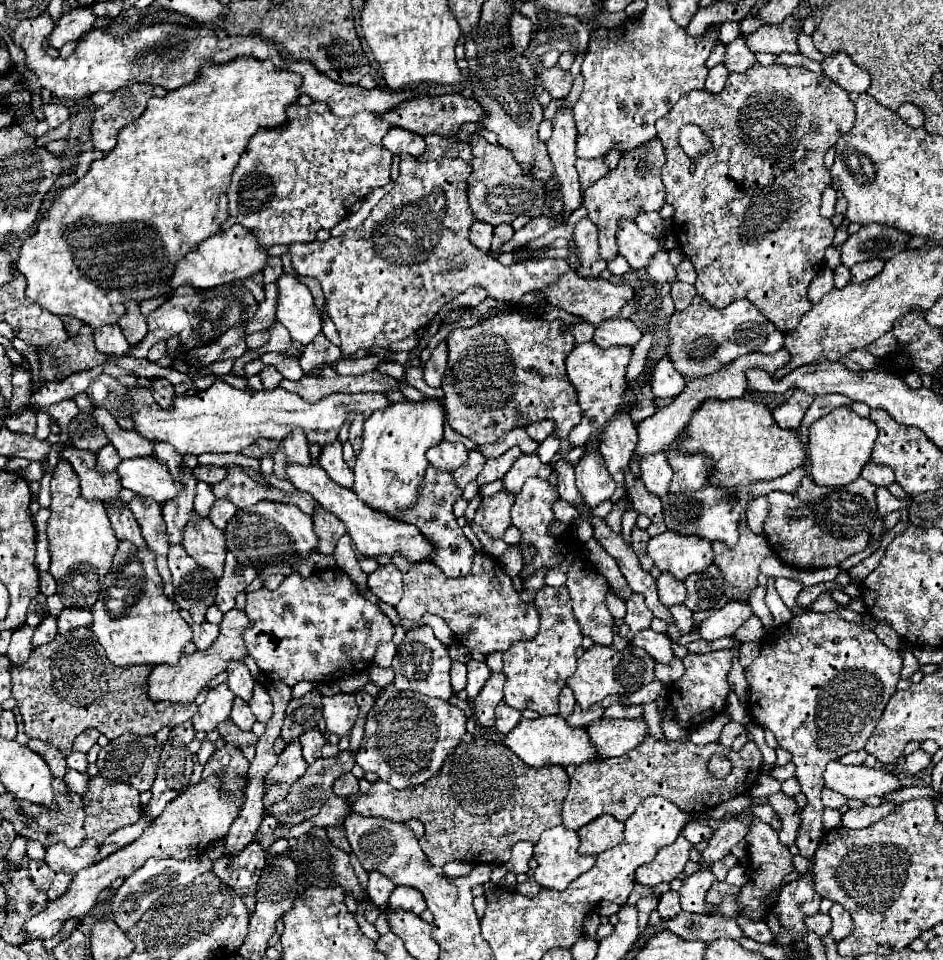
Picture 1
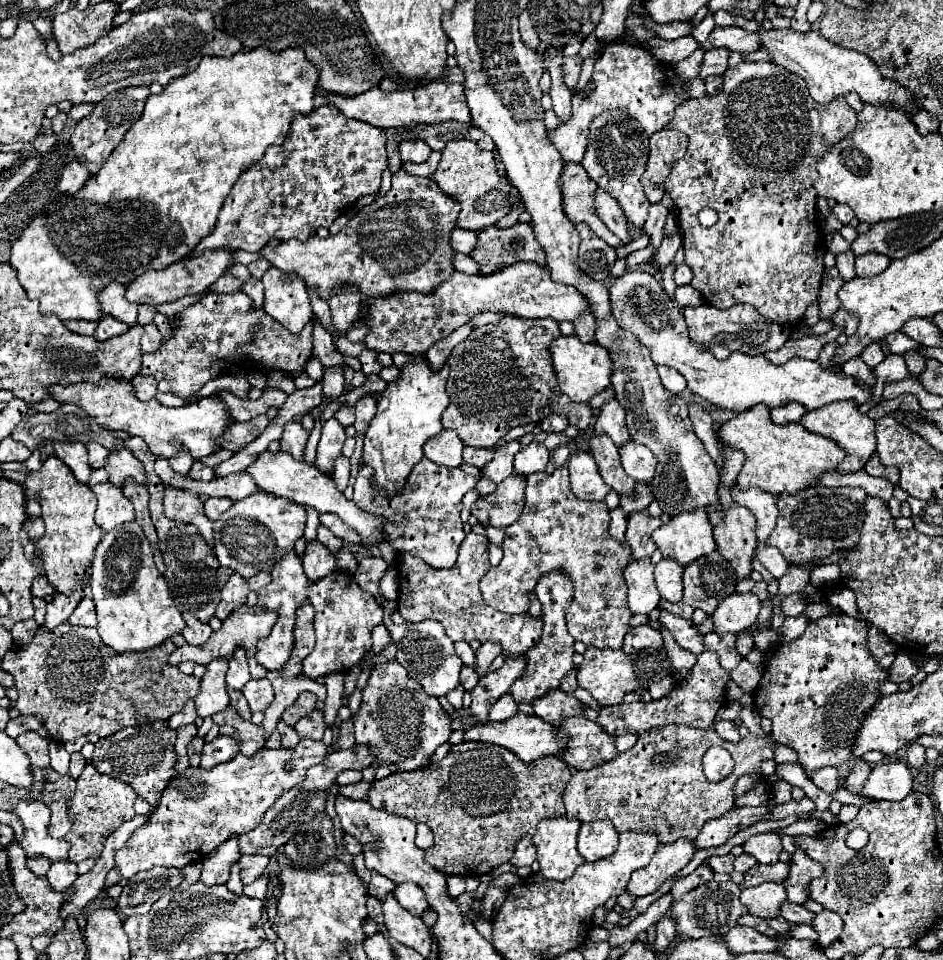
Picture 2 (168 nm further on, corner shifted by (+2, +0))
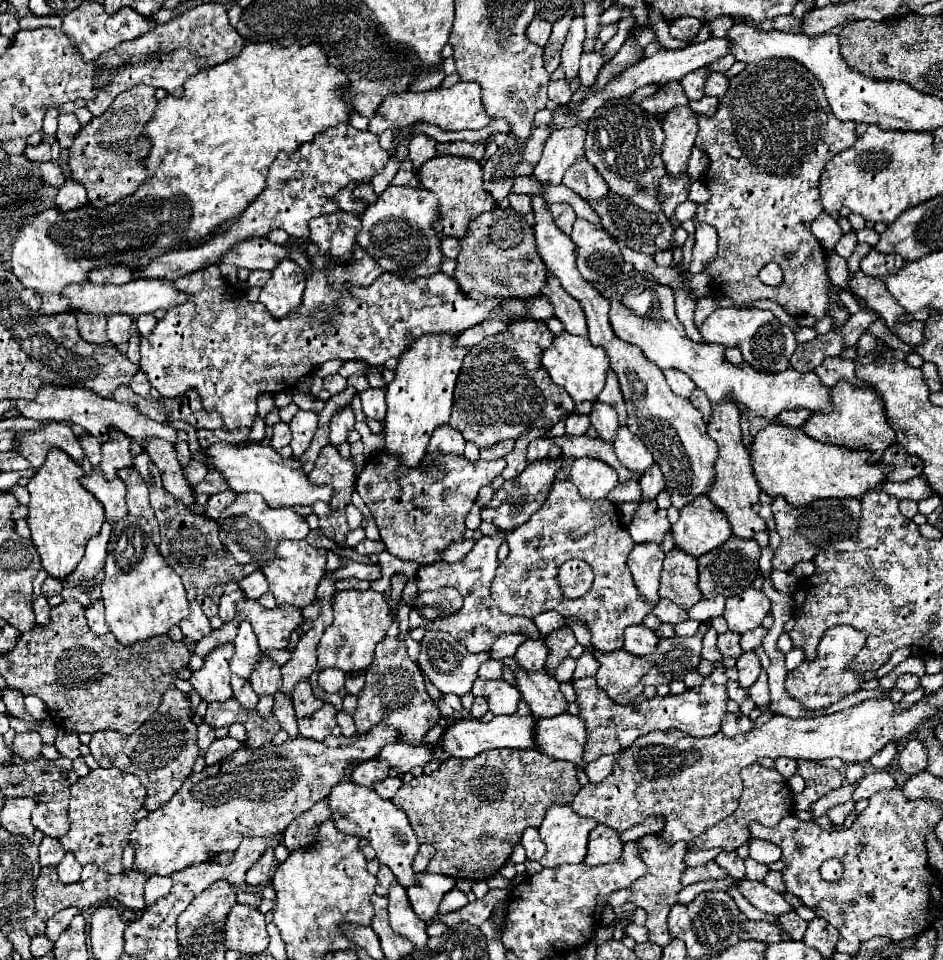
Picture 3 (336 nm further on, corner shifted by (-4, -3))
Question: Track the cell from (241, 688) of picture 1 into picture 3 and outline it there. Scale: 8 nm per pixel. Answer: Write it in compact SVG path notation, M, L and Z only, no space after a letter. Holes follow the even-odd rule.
M242 621L240 627L238 627L238 635L234 639L234 645L236 645L236 651L230 659L230 671L238 677L250 677L254 665L258 663L258 659L262 657L258 651L258 641L256 641L256 635L250 627L248 621Z

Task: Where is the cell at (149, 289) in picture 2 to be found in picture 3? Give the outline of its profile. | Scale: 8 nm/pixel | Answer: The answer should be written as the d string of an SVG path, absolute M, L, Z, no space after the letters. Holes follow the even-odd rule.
M138 279L130 281L126 285L94 285L94 283L82 283L82 285L68 285L62 295L68 299L70 309L76 313L90 313L90 315L114 315L124 313L136 319L142 313L154 313L158 309L170 309L172 305L178 305L186 301L186 293L180 293L174 289L172 281L166 279Z

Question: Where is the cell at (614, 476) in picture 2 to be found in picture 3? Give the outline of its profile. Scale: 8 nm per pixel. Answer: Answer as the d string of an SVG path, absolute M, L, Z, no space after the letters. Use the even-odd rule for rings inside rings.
M594 401L592 413L590 413L590 421L598 431L598 437L612 443L616 429L618 429L618 415L614 413L614 409L610 409L610 405Z

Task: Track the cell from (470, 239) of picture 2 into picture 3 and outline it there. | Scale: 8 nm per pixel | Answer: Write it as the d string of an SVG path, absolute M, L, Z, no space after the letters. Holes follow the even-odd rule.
M442 237L440 239L440 251L448 259L456 259L460 253L460 241L454 237Z

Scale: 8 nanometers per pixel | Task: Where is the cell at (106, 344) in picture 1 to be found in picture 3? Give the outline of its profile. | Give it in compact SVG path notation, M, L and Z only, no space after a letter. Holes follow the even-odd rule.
M110 315L108 317L108 339L114 345L128 341L130 325L132 325L132 317L128 317L128 315Z

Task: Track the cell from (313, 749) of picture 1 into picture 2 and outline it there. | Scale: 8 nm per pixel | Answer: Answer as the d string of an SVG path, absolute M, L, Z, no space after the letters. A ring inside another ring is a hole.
M314 710L312 714L304 716L296 726L294 730L298 732L298 736L304 740L304 738L310 738L310 740L322 740L322 734L326 730L326 724L324 724L324 714Z

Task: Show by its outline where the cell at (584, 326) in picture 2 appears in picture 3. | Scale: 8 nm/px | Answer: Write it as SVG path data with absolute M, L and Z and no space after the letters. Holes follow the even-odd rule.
M548 275L546 285L542 287L540 293L550 297L550 303L554 305L554 315L562 321L562 325L564 325L564 329L568 333L582 335L582 337L588 335L586 317L584 317L584 311L582 311L580 303L562 289L562 285L560 285L560 281L556 277Z

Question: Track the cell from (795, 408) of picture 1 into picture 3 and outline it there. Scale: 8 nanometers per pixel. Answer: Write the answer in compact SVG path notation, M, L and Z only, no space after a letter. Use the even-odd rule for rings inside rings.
M790 409L790 411L782 411L778 415L778 421L788 427L802 427L808 417L810 417L808 409Z

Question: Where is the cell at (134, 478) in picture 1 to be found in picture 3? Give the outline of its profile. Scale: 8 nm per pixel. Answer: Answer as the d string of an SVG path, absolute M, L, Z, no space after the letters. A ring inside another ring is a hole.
M110 429L110 441L102 443L102 463L100 469L106 479L114 479L118 469L130 467L132 455L130 455L130 439L122 433Z

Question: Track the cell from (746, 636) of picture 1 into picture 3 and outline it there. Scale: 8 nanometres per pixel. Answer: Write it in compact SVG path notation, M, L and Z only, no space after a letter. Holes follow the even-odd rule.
M746 651L746 653L742 653L738 657L736 669L738 669L738 685L742 689L750 689L750 685L754 685L754 681L758 679L762 667L760 667L760 661L758 661L756 653L754 651Z

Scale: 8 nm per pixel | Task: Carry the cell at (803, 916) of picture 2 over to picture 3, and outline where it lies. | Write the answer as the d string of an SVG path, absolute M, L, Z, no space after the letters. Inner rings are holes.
M742 879L738 883L738 891L760 911L772 913L772 915L782 915L794 911L782 897L782 893L776 893L774 889L766 887L762 881L748 881Z

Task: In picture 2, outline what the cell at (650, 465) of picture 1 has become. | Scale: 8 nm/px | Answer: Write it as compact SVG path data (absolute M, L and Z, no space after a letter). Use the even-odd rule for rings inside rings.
M628 442L620 446L620 458L622 466L628 476L632 476L636 482L650 484L656 474L656 456L636 442Z

